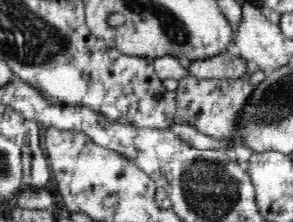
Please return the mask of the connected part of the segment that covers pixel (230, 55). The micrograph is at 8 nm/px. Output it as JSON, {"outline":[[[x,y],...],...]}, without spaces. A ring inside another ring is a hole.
{"outline":[[[232,47],[216,58],[193,60],[188,68],[189,75],[197,78],[239,78],[248,73],[248,63]]]}

